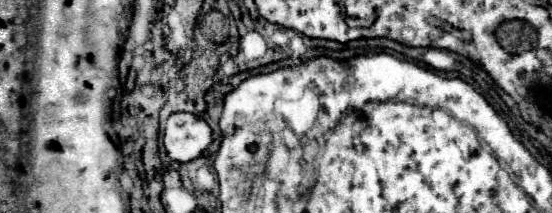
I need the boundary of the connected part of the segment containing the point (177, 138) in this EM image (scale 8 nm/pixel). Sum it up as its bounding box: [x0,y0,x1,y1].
[164,112,212,162]

